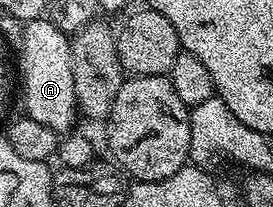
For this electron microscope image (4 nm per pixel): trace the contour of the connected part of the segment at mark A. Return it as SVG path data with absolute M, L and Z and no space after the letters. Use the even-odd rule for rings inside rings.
M47 17L28 19L22 27L19 67L23 70L23 103L27 106L25 115L58 133L70 132L77 118L71 60L72 40L68 32L61 30Z

